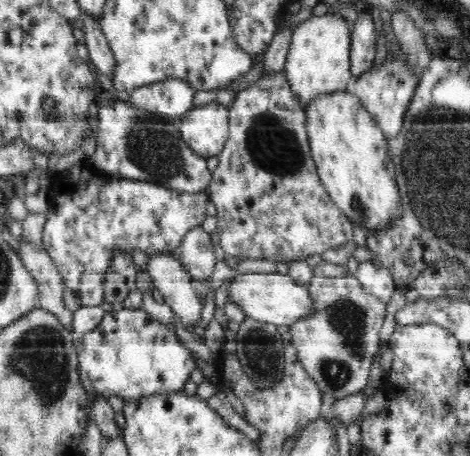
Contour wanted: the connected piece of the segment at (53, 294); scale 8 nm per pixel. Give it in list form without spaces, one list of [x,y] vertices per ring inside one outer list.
[[[19,239],[18,253],[39,287],[38,306],[53,313],[59,322],[73,333],[73,314],[63,303],[64,283],[58,268],[43,246],[33,246]]]

